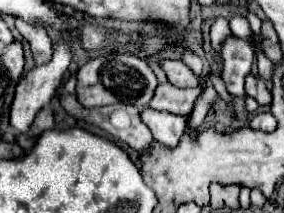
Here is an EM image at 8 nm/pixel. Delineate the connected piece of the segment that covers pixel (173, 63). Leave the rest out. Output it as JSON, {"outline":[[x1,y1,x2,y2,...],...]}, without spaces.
{"outline":[[160,60,160,68,176,88,196,88,200,84,200,78,182,60]]}

